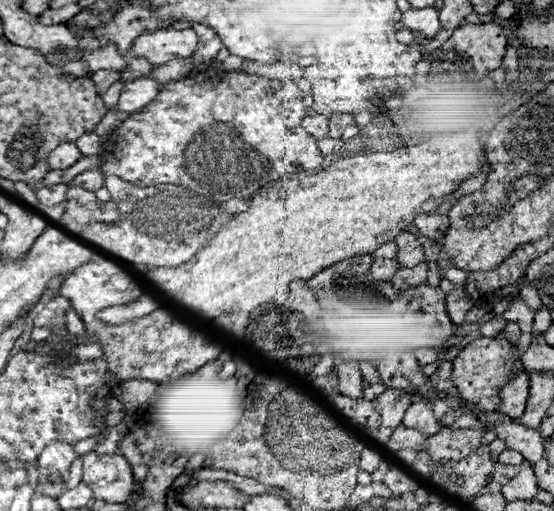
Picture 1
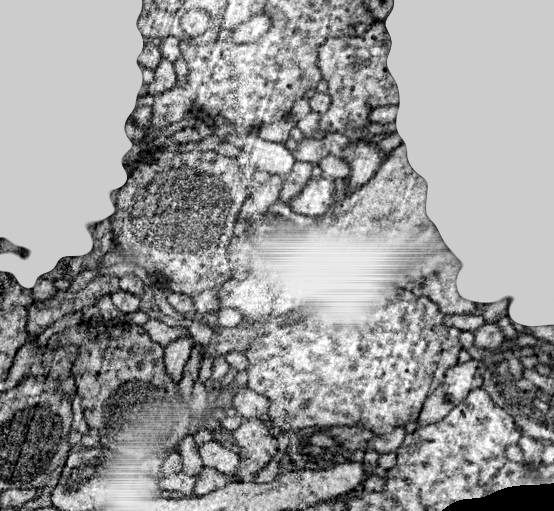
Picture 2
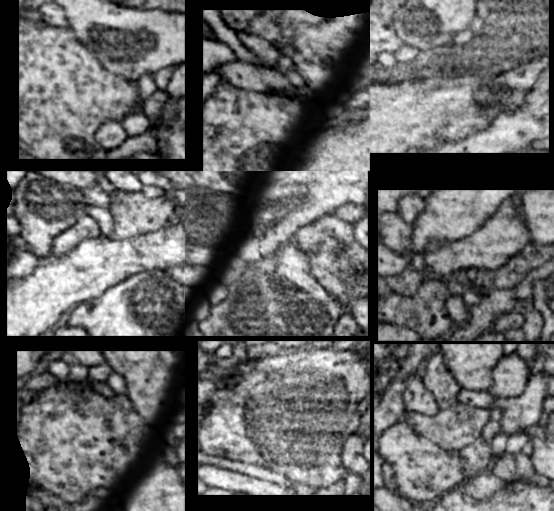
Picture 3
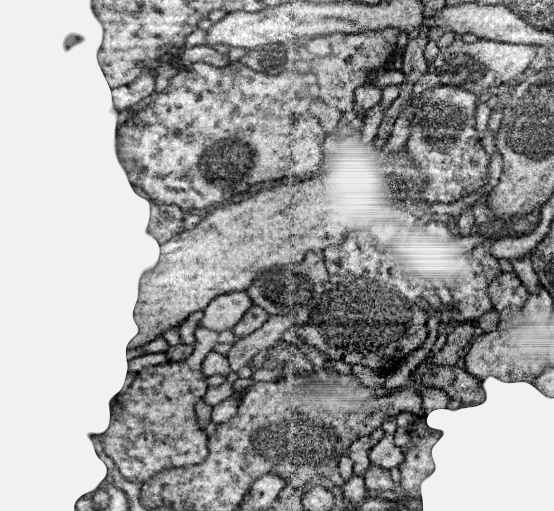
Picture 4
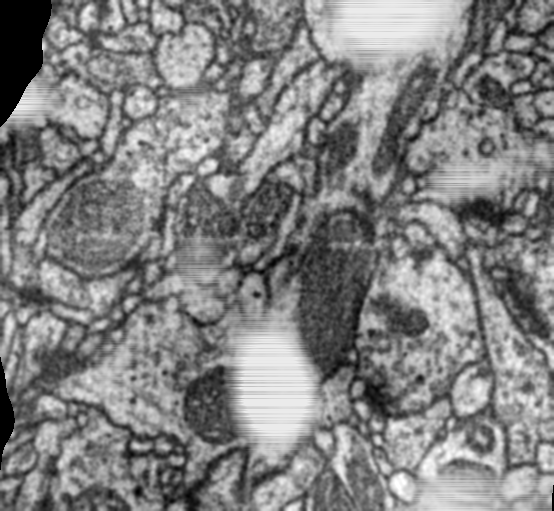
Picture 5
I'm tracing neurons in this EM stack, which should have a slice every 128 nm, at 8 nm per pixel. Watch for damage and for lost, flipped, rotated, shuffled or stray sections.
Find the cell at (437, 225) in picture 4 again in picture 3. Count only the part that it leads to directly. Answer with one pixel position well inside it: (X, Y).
(410, 207)

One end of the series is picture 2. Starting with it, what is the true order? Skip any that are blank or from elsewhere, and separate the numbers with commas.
2, 4, 1, 3, 5

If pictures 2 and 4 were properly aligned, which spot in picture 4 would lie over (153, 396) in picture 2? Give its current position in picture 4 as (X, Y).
(422, 137)

